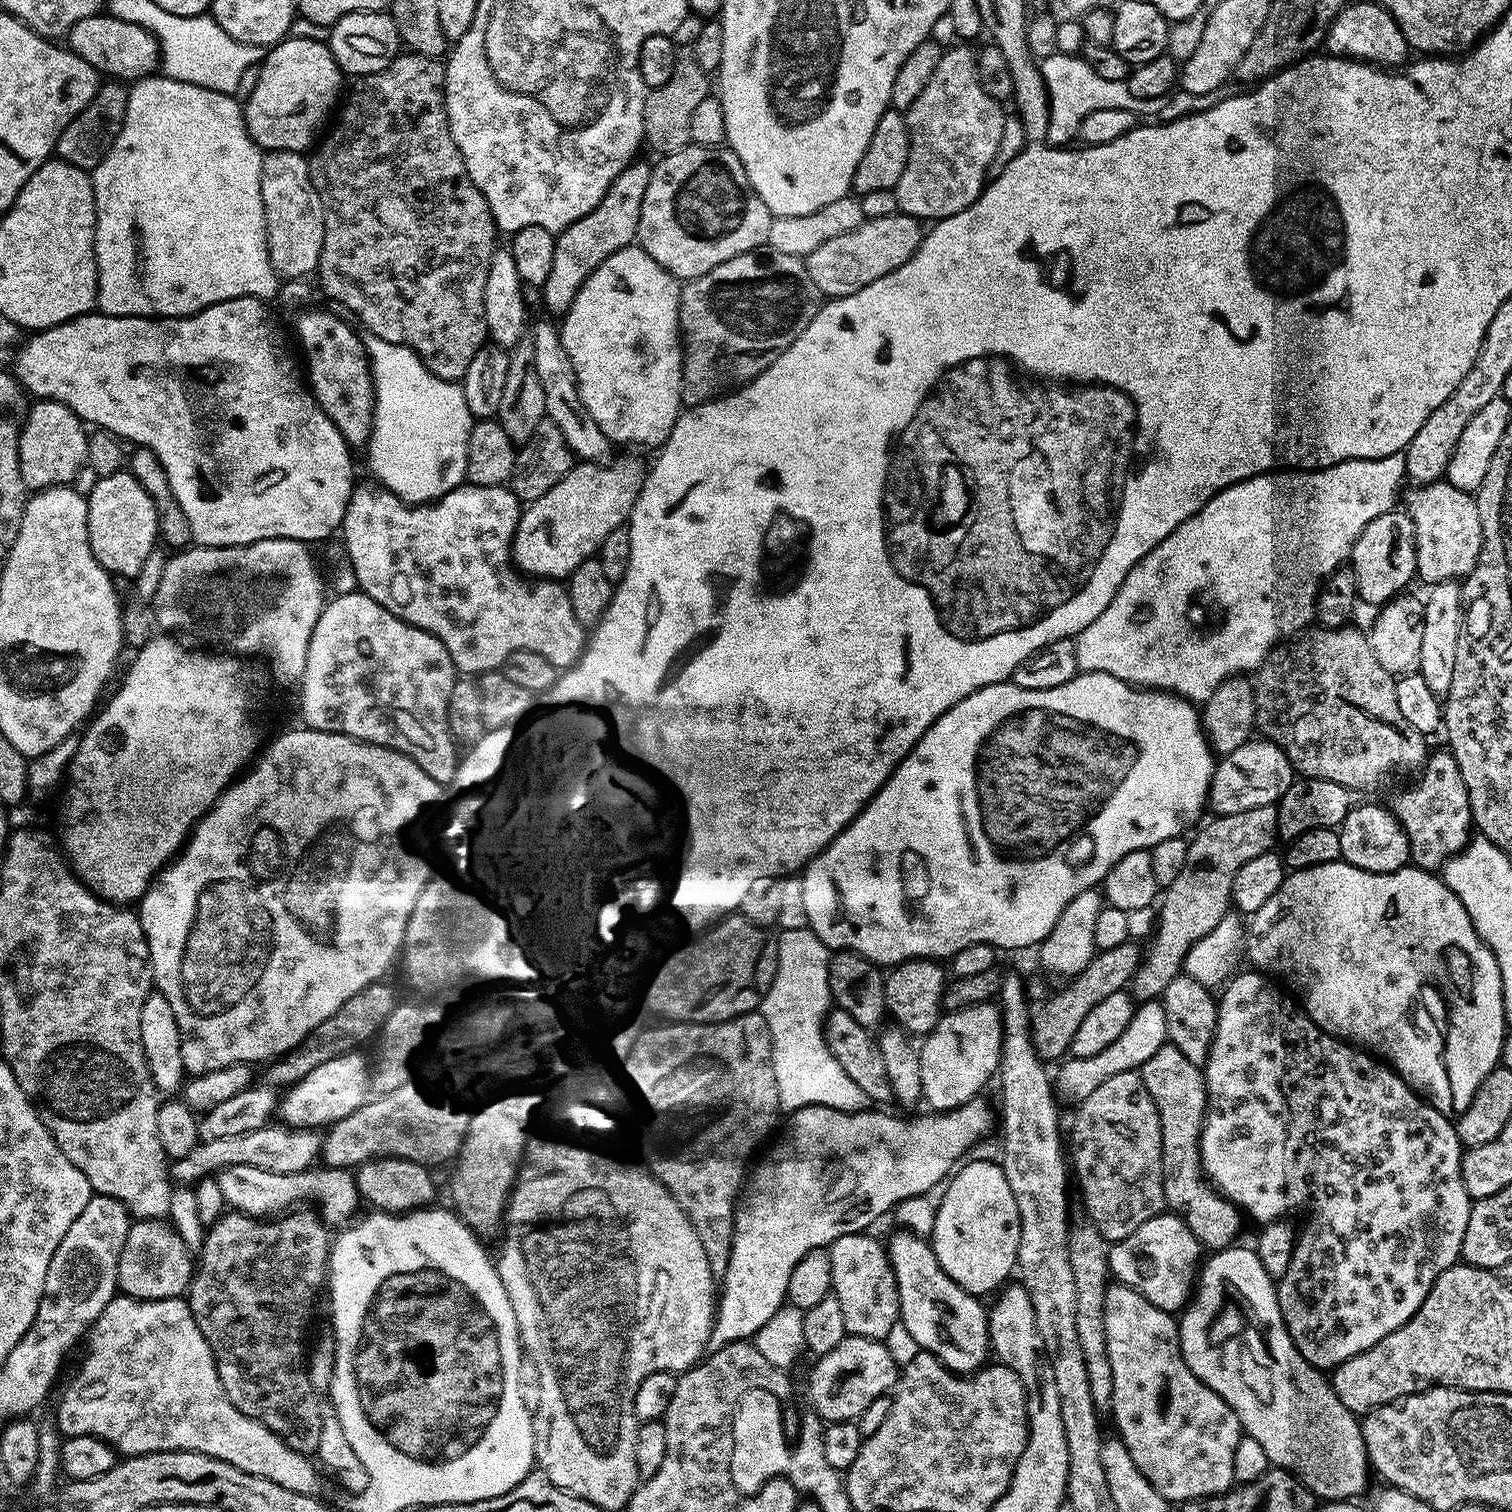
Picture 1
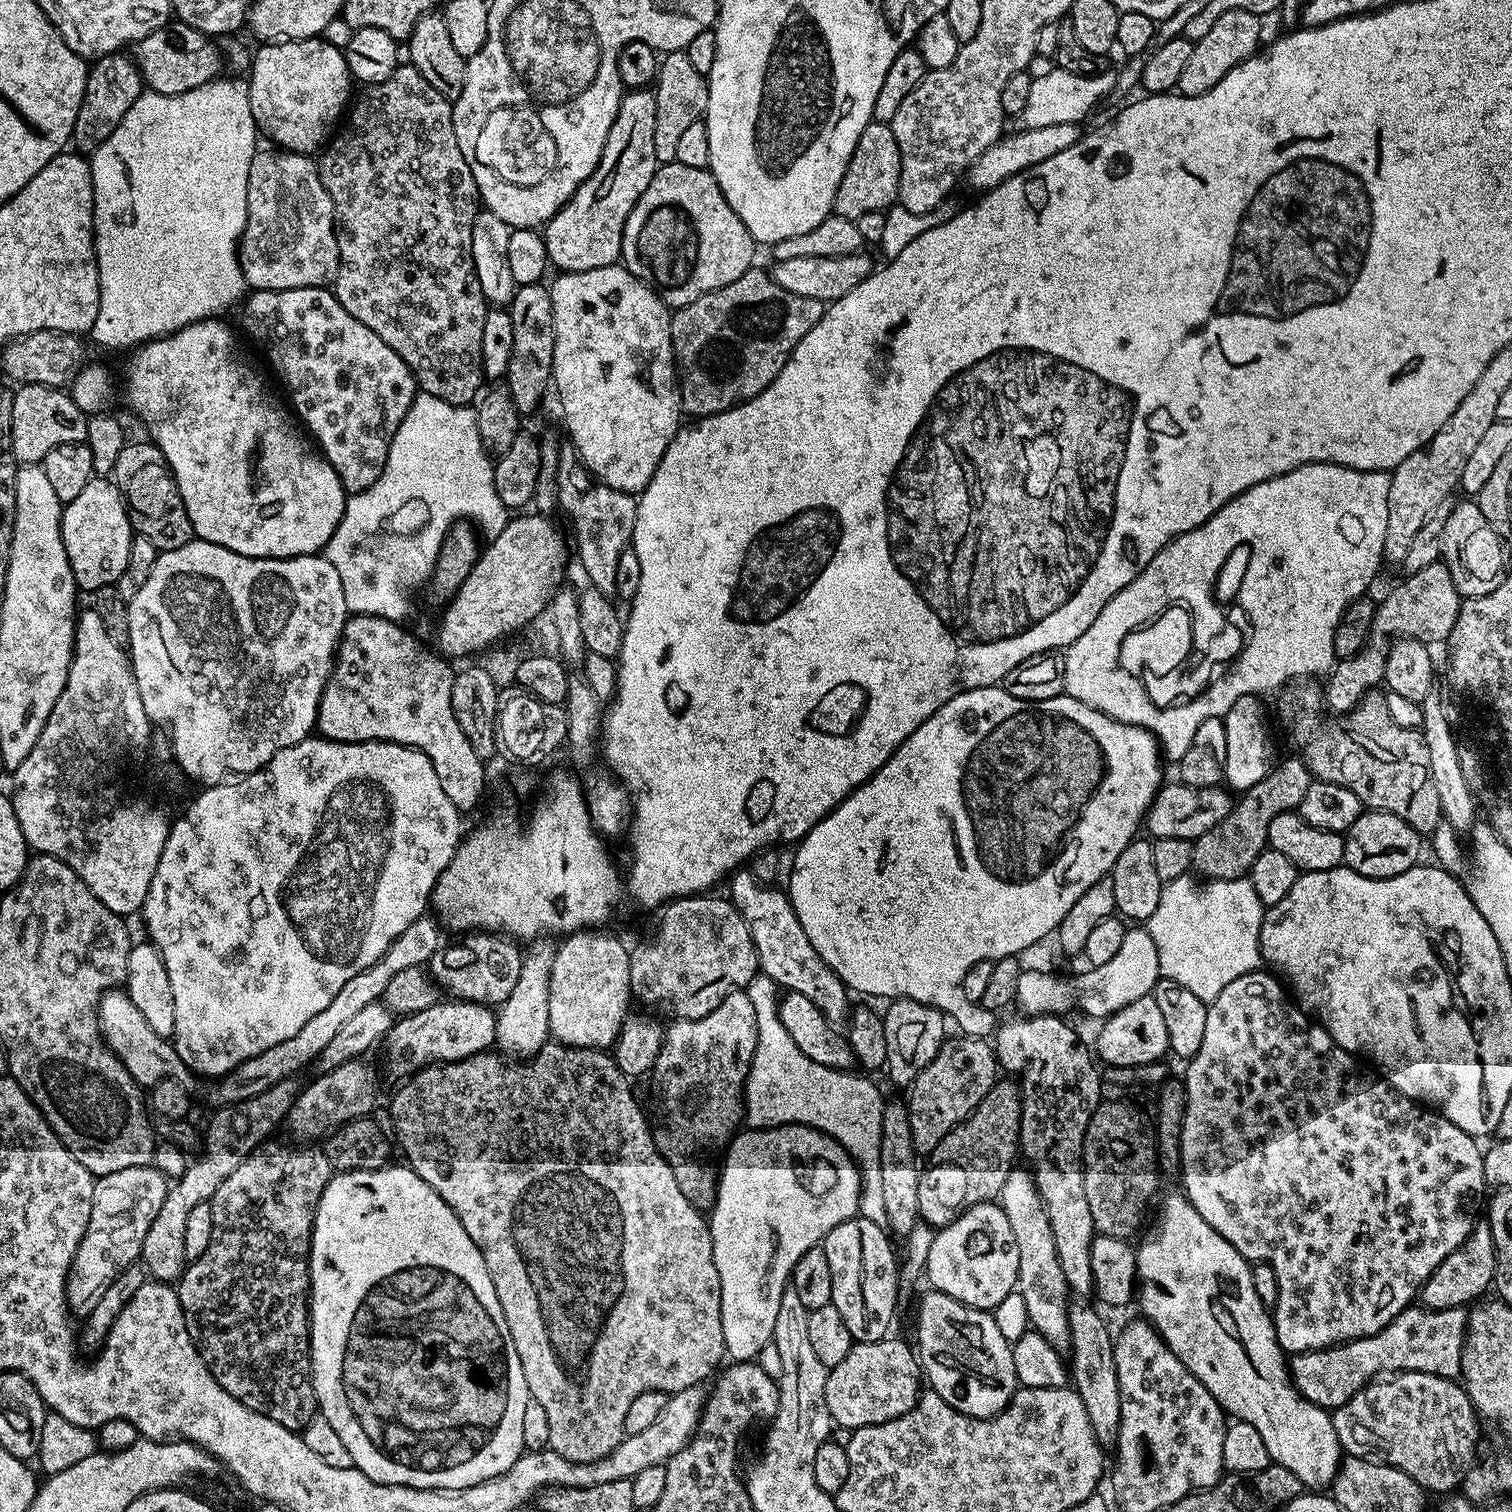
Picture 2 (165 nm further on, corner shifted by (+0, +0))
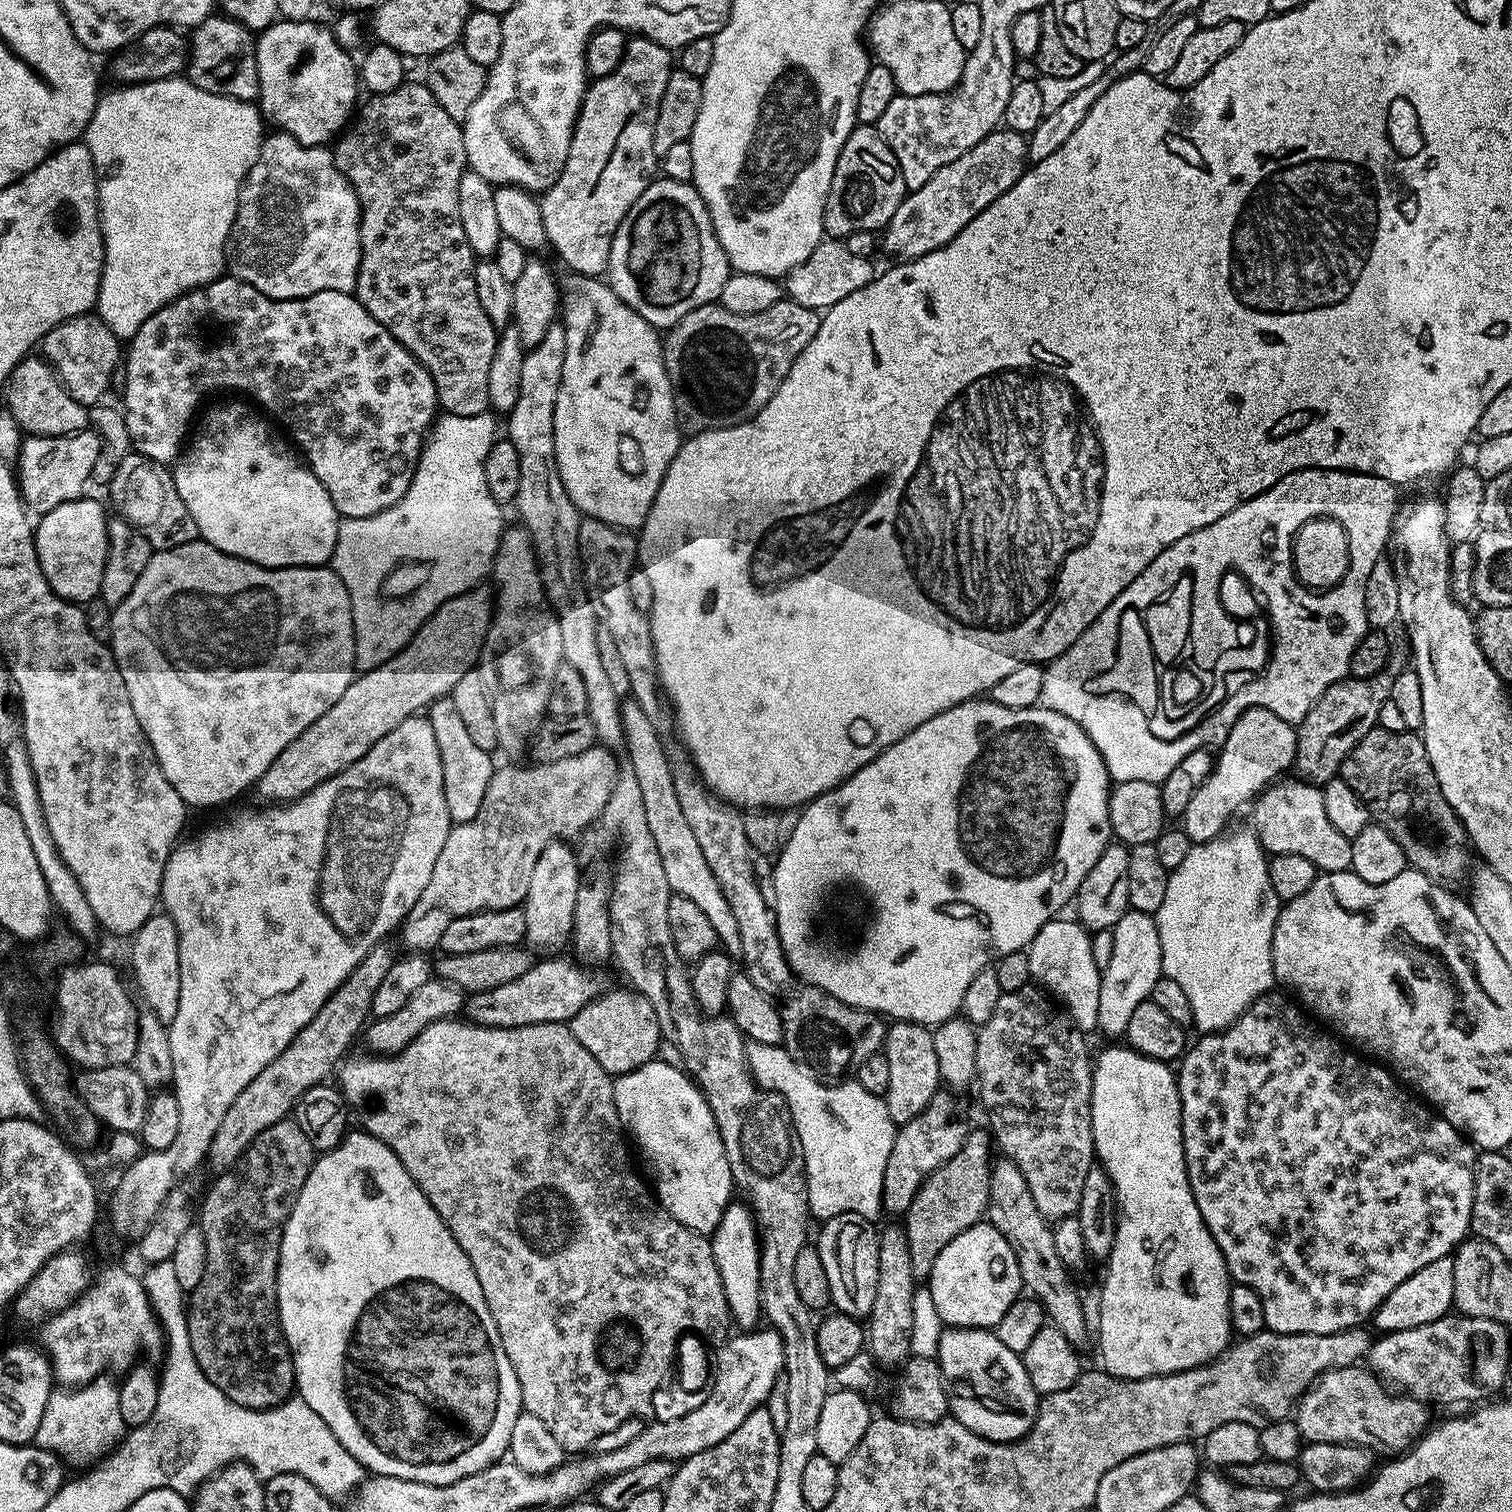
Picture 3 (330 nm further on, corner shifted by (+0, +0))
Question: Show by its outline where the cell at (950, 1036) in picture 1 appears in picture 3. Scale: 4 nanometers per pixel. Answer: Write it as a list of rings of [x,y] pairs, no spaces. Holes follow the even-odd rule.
[[[941,1090],[936,1097],[918,1114],[918,1118],[910,1118],[910,1122],[897,1127],[894,1146],[890,1150],[890,1158],[886,1162],[886,1174],[882,1177],[883,1211],[897,1218],[908,1211],[910,1202],[914,1202],[914,1194],[922,1186],[922,1182],[934,1170],[938,1170],[958,1150],[962,1150],[962,1142],[967,1138],[970,1125],[956,1117],[956,1104],[952,1101],[953,1093]]]

